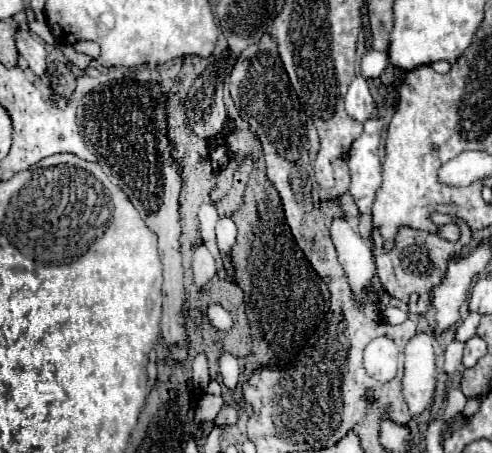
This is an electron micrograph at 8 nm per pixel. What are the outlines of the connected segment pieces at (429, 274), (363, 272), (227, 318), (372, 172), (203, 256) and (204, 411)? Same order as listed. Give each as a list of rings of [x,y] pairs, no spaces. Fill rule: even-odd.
[[[467,227],[467,231],[461,233],[461,237],[453,243],[447,241],[435,233],[427,233],[427,231],[413,231],[413,229],[401,229],[395,249],[385,255],[383,253],[383,241],[379,241],[379,231],[373,231],[375,243],[377,243],[377,271],[381,277],[381,283],[385,287],[385,291],[405,303],[409,303],[411,293],[419,295],[419,301],[413,305],[413,313],[427,313],[429,309],[429,301],[431,301],[431,287],[437,285],[443,277],[443,273],[447,271],[447,261],[455,255],[461,253],[463,247],[469,245],[471,241],[471,229]]]
[[[333,221],[331,225],[331,237],[339,253],[339,263],[343,265],[347,279],[351,281],[351,289],[355,289],[357,297],[373,297],[373,261],[371,251],[367,249],[365,241],[353,231],[353,227],[343,221]],[[371,285],[373,293],[365,293],[365,287]]]
[[[209,305],[209,309],[207,309],[207,319],[209,319],[209,325],[211,325],[215,331],[229,331],[229,329],[233,327],[231,315],[229,315],[221,305]]]
[[[381,118],[368,119],[363,124],[363,133],[351,145],[351,153],[347,157],[351,169],[351,189],[359,211],[363,215],[371,213],[375,193],[381,187],[381,133],[384,121]]]
[[[199,245],[193,255],[193,275],[197,285],[207,285],[209,279],[215,275],[215,259],[205,245]]]
[[[205,395],[205,397],[197,403],[195,423],[197,423],[197,425],[203,425],[203,423],[207,423],[207,421],[215,421],[217,413],[221,411],[221,405],[223,405],[223,399],[221,399],[221,397]]]

